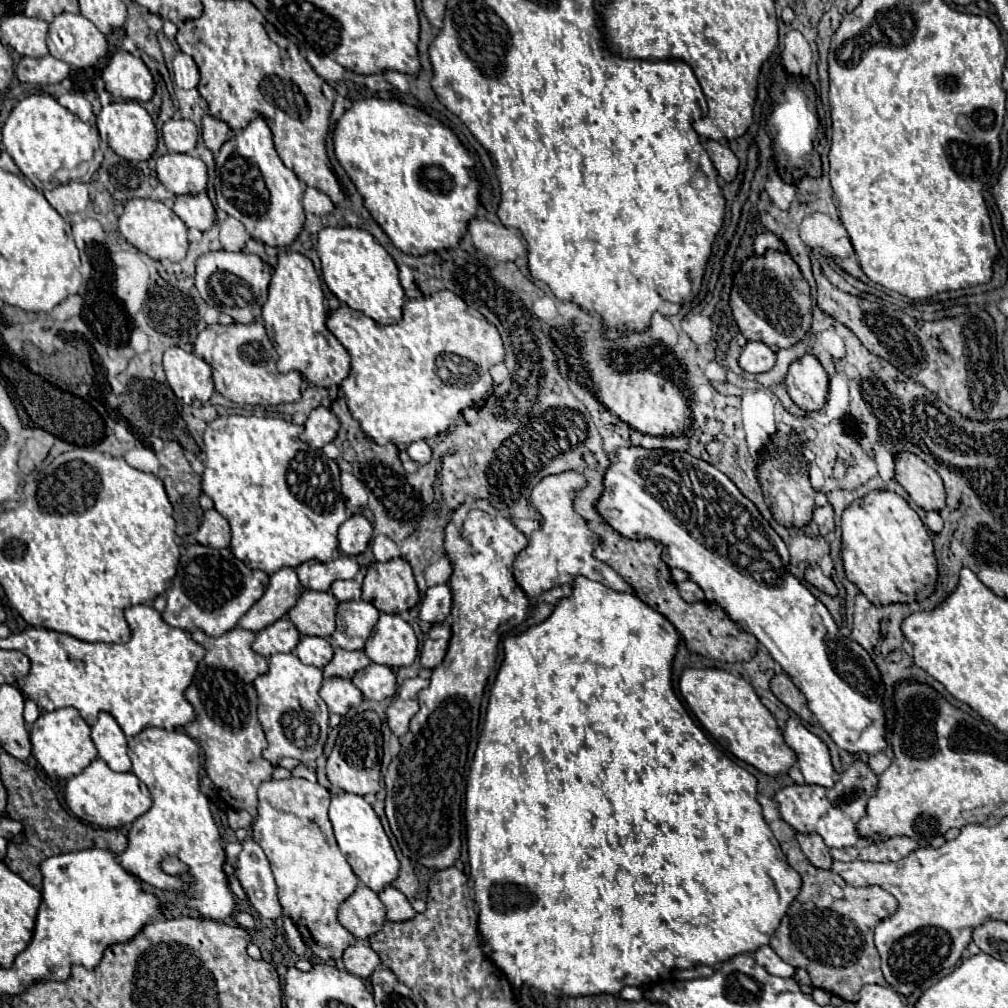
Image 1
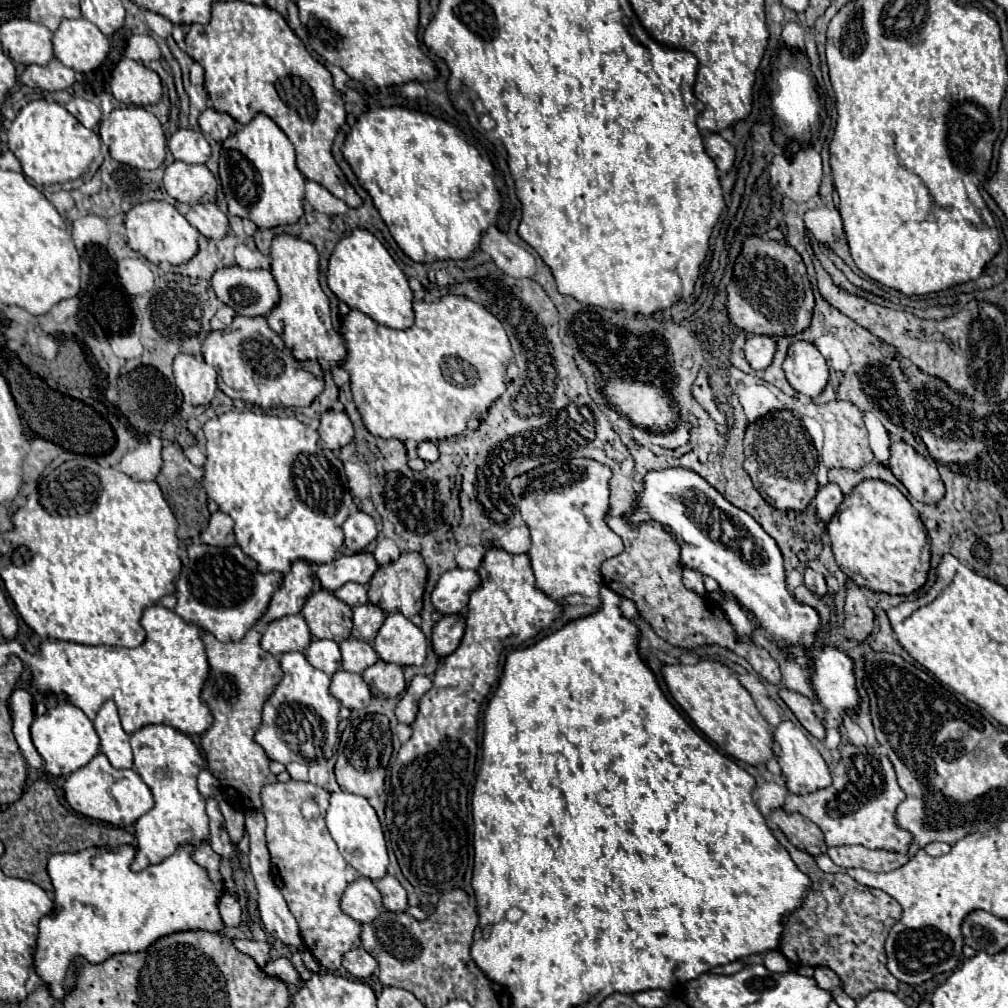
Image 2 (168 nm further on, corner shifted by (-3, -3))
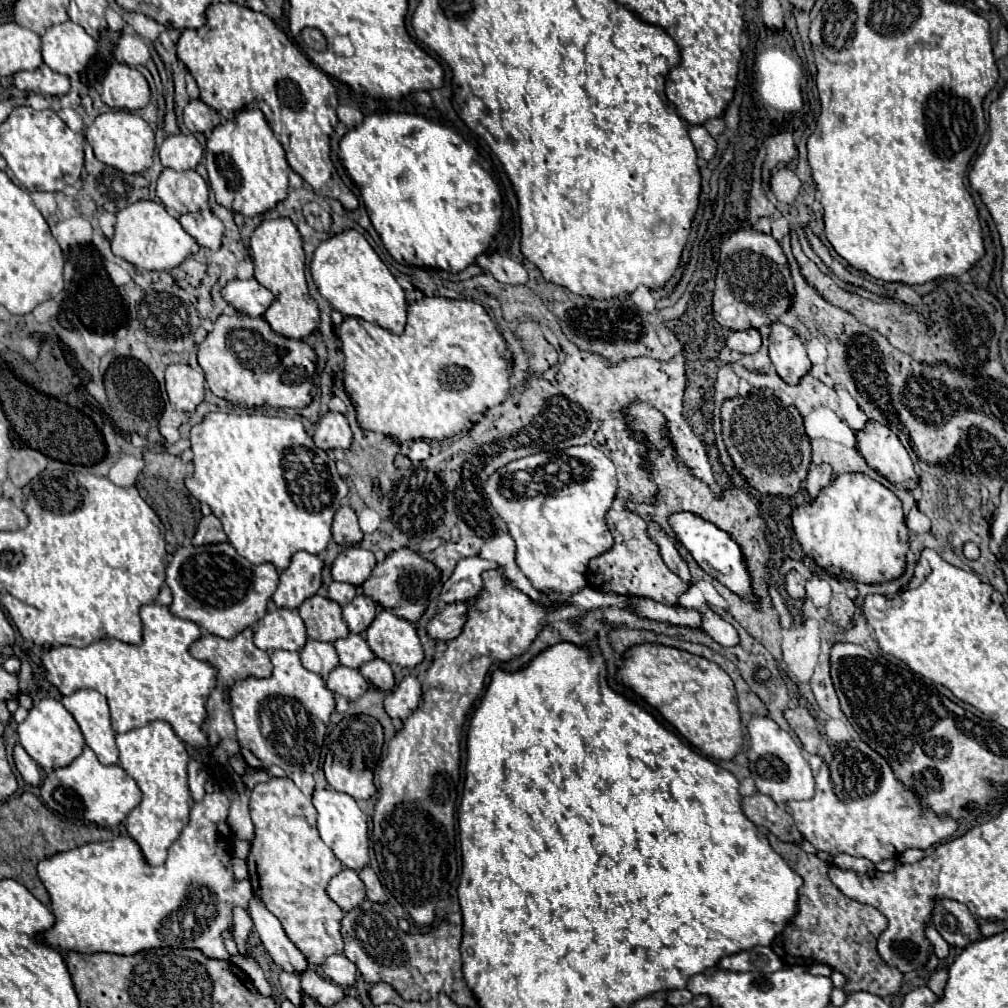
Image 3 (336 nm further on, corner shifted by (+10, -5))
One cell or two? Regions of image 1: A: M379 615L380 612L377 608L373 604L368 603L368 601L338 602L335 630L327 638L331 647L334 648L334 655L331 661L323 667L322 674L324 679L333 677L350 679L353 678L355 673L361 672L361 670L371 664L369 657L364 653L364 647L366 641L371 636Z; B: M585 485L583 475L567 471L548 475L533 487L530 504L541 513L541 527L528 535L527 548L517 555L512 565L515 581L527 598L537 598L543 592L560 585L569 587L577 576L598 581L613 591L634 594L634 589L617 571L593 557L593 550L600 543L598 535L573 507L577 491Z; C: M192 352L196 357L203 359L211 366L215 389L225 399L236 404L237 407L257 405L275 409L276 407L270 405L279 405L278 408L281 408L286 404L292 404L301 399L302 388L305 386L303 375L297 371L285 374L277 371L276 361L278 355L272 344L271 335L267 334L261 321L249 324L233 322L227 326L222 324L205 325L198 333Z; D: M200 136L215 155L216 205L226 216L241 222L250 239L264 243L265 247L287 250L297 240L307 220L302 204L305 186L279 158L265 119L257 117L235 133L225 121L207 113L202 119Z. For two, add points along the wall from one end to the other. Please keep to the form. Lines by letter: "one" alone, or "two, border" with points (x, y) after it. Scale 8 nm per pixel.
A: two, border (334, 648), (339, 647), (353, 651), (363, 650)
B: one
C: one
D: two, border (235, 133), (220, 147), (215, 157)

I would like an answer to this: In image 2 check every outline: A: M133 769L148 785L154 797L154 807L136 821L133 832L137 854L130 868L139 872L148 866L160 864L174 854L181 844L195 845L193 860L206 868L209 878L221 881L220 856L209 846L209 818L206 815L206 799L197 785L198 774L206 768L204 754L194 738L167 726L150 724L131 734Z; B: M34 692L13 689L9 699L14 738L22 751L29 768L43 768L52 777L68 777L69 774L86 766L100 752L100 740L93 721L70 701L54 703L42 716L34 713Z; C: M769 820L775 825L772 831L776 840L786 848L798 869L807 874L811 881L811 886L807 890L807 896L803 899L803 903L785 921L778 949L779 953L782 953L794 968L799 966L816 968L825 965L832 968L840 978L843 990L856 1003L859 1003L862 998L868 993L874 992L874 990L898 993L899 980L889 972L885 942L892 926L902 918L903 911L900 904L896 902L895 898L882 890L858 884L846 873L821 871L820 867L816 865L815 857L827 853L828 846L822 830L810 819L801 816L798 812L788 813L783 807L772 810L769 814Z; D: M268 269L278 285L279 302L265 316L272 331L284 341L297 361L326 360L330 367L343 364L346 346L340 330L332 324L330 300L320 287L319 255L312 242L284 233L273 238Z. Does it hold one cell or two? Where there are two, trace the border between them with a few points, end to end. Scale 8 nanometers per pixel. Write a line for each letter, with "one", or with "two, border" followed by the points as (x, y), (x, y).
A: one
B: two, border (35, 715), (29, 727), (30, 737), (33, 746), (43, 759), (43, 767)
C: two, border (775, 827), (793, 845), (807, 851), (814, 857)
D: one

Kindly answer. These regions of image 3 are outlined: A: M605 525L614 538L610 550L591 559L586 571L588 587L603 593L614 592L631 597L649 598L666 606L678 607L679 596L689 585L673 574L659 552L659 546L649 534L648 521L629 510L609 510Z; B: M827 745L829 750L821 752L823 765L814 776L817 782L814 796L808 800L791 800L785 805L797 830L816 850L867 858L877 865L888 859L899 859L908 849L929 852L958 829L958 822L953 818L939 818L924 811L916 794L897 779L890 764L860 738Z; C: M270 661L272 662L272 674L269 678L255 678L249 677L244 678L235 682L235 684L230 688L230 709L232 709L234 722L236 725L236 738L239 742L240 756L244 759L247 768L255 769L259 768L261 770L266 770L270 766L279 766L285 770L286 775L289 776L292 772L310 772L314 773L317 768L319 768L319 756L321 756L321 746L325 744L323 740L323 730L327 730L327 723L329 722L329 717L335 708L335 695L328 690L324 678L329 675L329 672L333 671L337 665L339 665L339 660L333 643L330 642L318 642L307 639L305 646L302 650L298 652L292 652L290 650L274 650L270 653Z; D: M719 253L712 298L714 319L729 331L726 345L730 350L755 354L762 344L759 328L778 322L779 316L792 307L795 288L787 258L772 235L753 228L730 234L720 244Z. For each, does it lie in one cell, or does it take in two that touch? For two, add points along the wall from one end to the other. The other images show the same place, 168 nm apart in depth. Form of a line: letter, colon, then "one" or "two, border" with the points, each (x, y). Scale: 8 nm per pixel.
A: one
B: one
C: two, border (298, 652), (302, 665), (317, 673), (323, 679)
D: two, border (758, 331), (751, 327), (744, 330), (731, 330), (729, 332)

